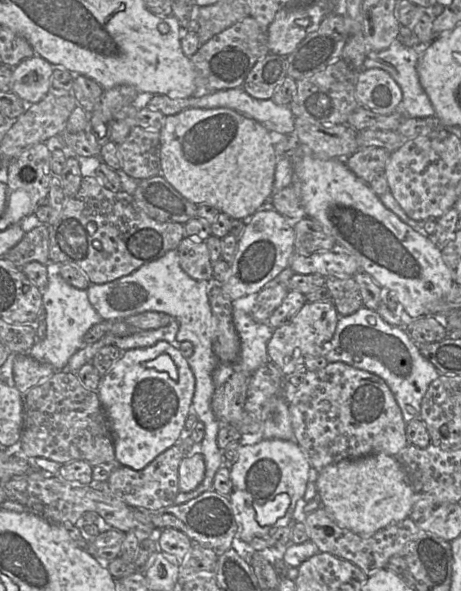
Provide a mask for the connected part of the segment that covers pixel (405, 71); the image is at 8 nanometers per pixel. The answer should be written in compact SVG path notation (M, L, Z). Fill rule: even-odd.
M397 39L387 49L368 51L364 68L380 68L391 75L402 91L400 111L405 117L430 118L435 112L419 81L419 57L418 51Z

